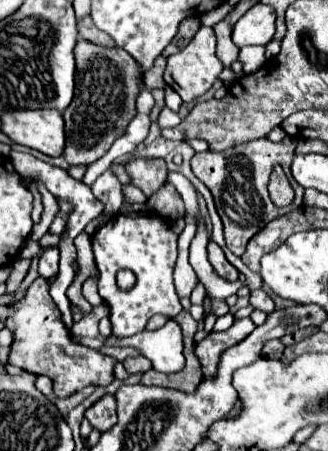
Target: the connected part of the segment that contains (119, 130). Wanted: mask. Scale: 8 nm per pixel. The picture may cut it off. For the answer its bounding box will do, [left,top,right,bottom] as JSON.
[63,42,139,164]

